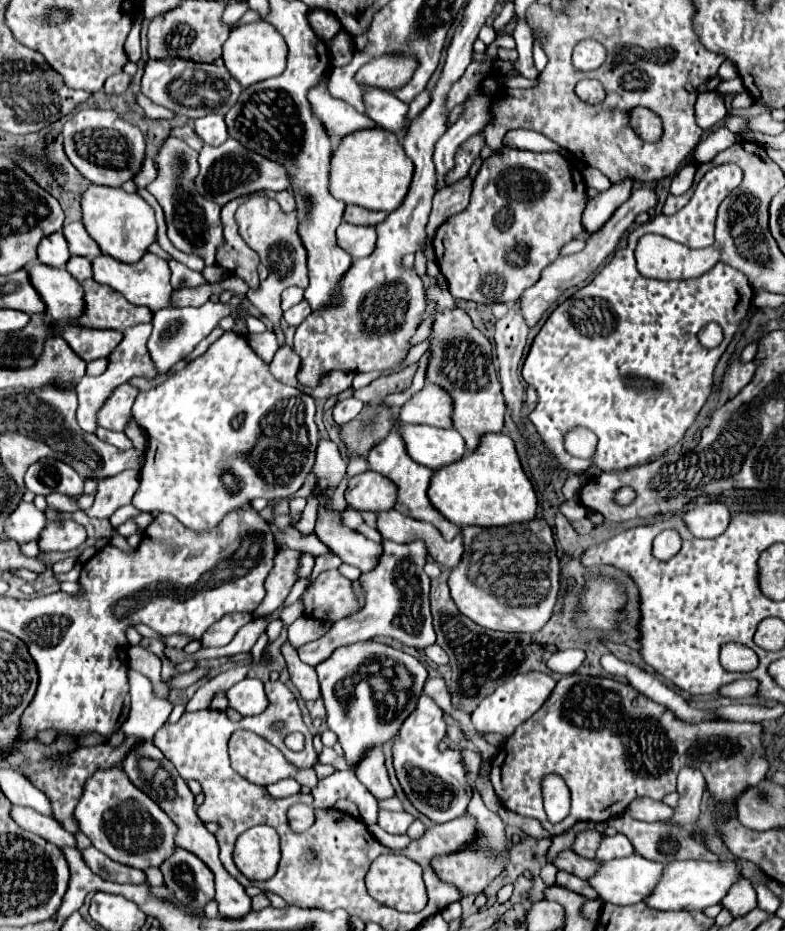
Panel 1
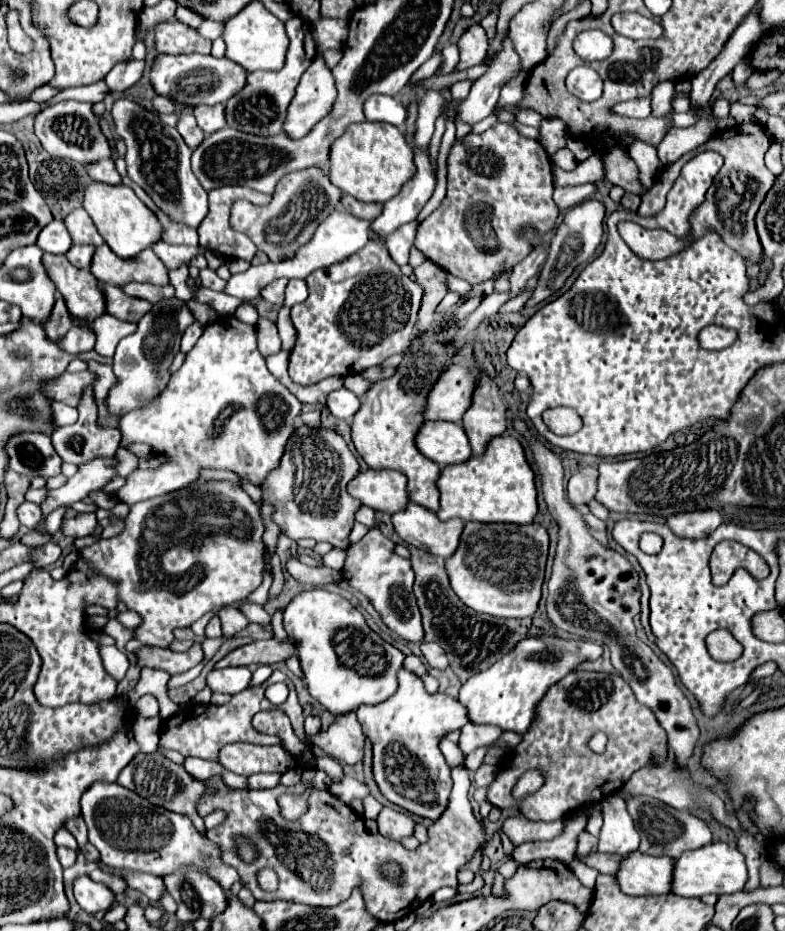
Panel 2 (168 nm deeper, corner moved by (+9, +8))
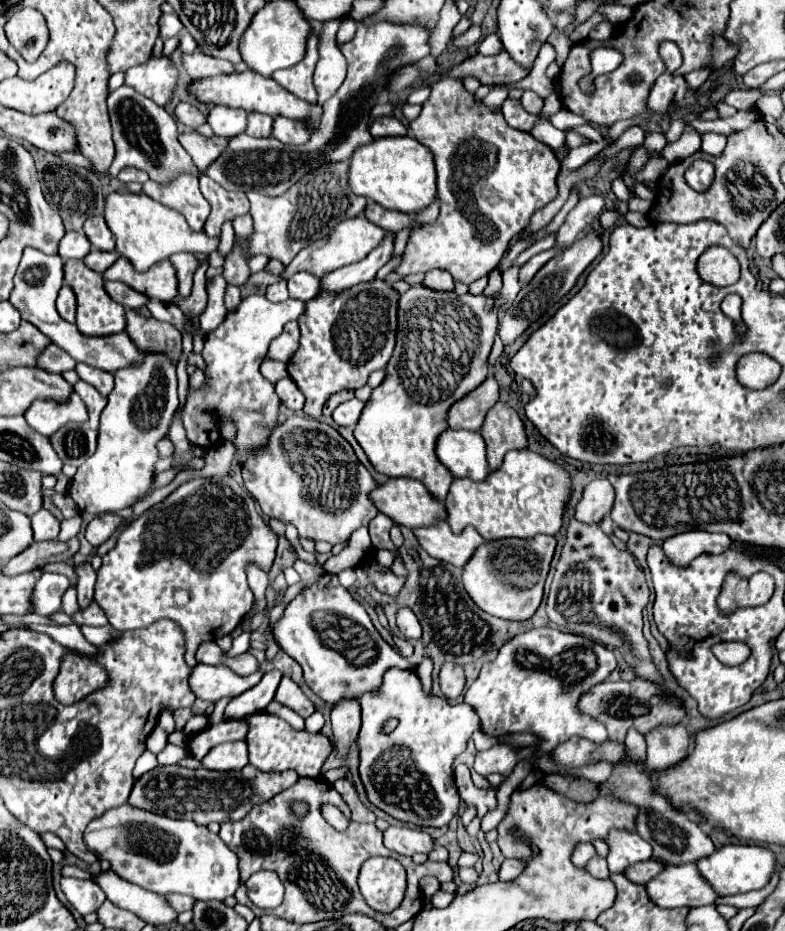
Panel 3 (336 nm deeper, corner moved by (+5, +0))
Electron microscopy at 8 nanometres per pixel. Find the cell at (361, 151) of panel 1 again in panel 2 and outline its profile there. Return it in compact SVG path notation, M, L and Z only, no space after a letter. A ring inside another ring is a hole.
M352 124L342 138L332 144L330 150L330 182L352 194L362 202L388 202L400 192L400 186L416 174L416 164L412 162L412 144L404 134L390 124Z

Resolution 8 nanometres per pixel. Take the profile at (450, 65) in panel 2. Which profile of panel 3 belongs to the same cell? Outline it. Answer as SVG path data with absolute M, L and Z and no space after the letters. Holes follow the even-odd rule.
M422 86L420 88L414 89L412 93L407 98L408 104L422 104L430 96L430 86Z

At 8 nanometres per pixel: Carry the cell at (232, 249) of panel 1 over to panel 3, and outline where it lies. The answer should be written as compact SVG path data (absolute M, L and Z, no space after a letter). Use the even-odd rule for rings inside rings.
M200 176L200 192L212 206L212 212L204 226L204 232L210 238L220 238L224 222L240 214L248 214L245 192L228 192L222 186L216 186L216 182L212 182L208 176Z

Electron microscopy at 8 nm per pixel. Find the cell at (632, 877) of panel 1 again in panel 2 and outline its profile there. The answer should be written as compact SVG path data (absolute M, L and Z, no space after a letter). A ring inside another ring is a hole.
M634 852L622 860L616 878L622 892L630 896L670 894L672 866L674 858L670 856L648 856L642 852Z

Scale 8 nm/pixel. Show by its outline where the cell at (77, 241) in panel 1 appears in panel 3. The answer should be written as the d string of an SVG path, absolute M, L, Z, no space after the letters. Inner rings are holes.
M102 216L88 218L84 222L84 234L86 234L86 238L90 240L90 244L96 250L102 250L102 252L112 252L114 250L114 236L108 230L108 226L106 226Z

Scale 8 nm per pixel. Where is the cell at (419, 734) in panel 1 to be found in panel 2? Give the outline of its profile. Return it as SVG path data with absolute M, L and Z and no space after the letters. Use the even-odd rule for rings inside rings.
M402 668L396 694L376 706L358 706L356 714L372 742L372 772L384 798L410 814L438 820L448 808L452 792L450 766L438 744L448 732L460 730L470 721L464 706L448 694L426 692L422 680Z

